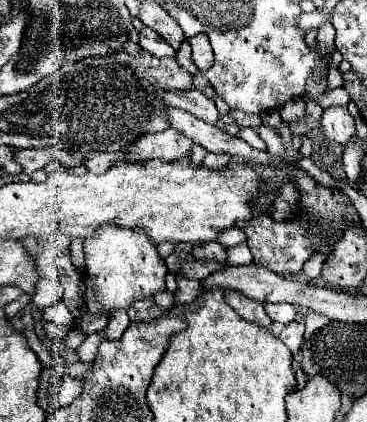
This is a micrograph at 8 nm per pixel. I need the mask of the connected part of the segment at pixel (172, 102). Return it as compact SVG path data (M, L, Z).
M154 87L154 93L158 99L170 107L178 107L182 111L192 113L196 119L202 119L206 123L216 123L220 113L212 99L202 95L196 89L184 89L184 91L168 91L162 87Z

